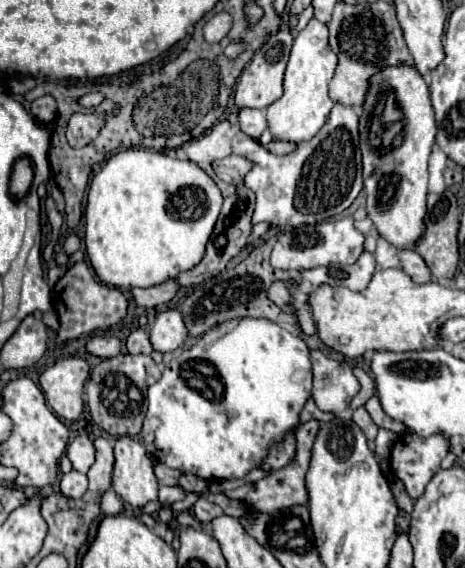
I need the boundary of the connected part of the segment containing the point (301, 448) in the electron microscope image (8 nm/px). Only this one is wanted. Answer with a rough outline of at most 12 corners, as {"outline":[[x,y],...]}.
{"outline":[[316,420],[296,432],[296,456],[258,482],[222,490],[264,514],[306,506]]}

